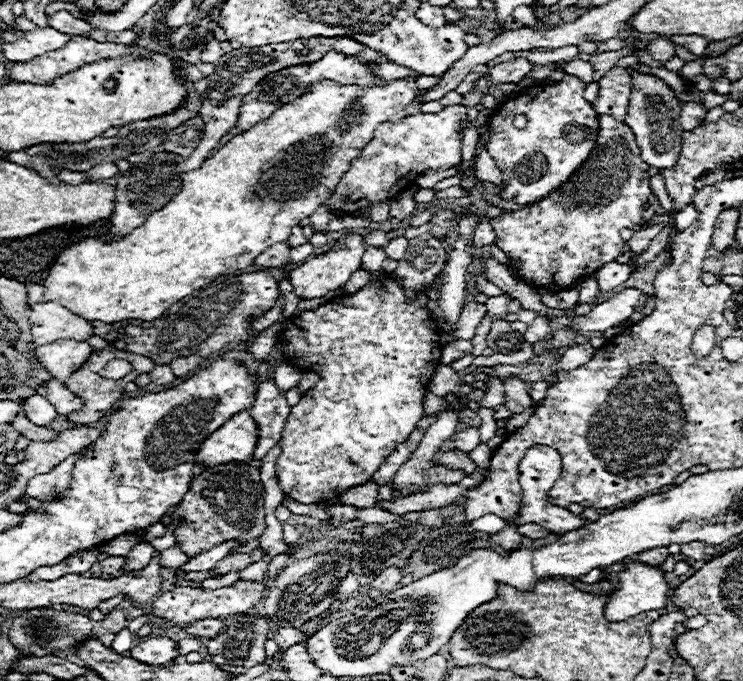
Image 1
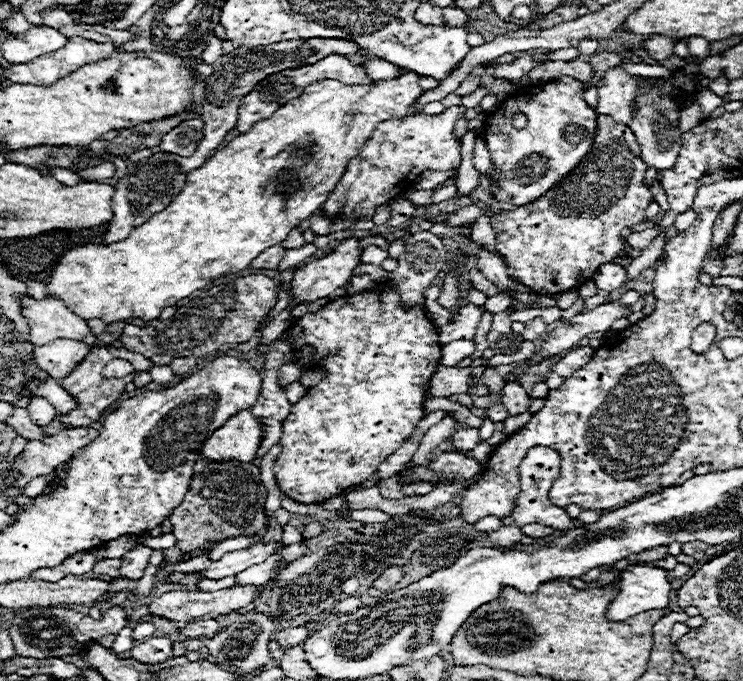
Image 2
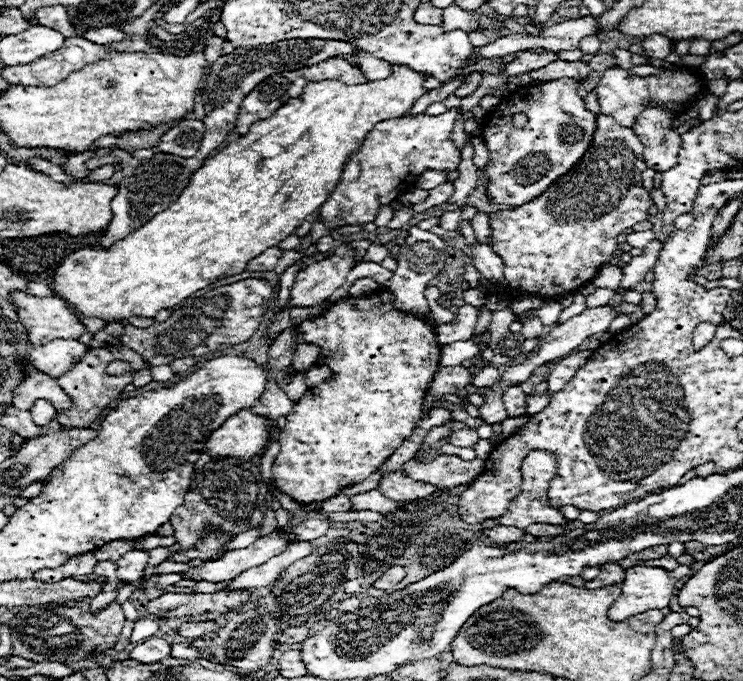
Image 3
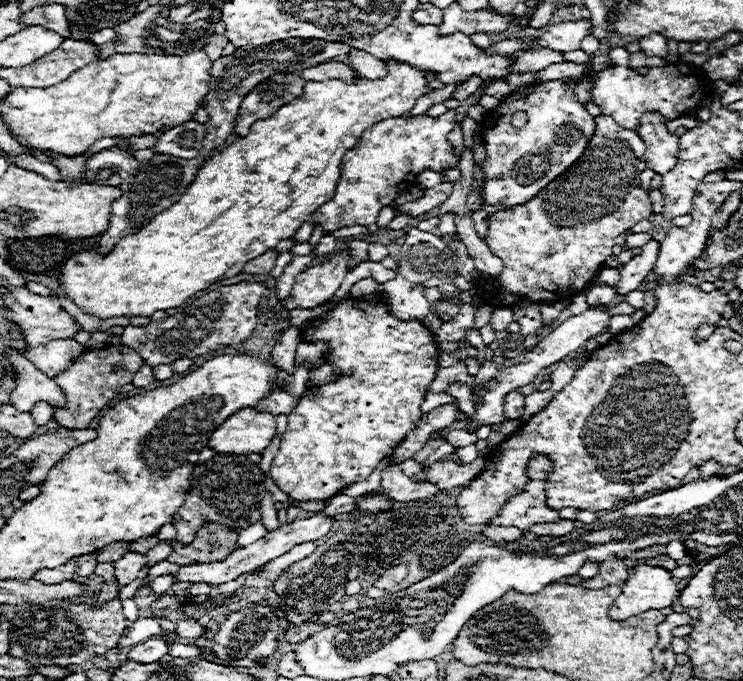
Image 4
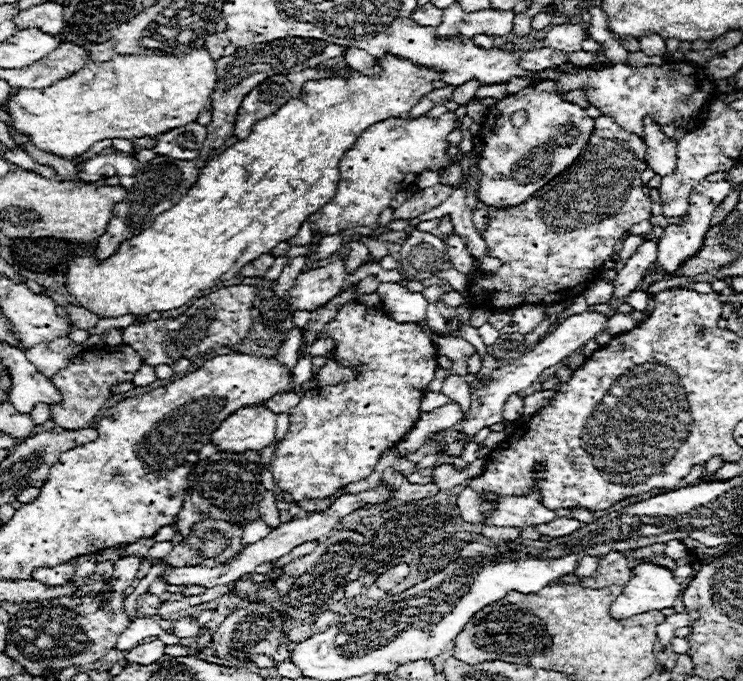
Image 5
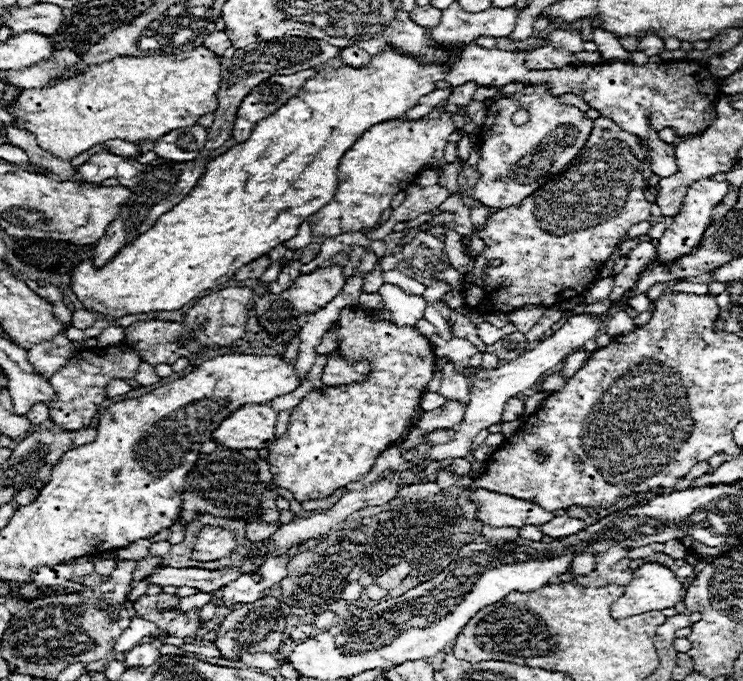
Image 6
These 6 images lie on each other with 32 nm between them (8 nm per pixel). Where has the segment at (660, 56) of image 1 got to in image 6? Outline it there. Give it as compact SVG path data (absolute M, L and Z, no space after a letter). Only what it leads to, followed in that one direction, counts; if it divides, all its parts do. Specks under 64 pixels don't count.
M654 34L640 38L640 52L644 52L646 56L658 56L664 50L666 48L664 48L664 40L662 38L658 40L658 36L654 36Z

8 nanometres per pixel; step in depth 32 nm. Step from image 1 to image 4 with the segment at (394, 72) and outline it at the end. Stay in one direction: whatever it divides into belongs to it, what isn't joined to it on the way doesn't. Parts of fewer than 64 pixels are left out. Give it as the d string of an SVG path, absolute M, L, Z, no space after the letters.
M352 48L352 52L350 52L350 66L354 66L364 78L370 78L370 80L388 76L388 68L386 68L384 60L378 60L358 48Z

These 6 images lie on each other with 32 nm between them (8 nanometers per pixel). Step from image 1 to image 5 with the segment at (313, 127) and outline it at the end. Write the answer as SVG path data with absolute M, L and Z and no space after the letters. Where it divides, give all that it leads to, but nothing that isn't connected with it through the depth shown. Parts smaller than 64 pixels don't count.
M394 56L378 60L384 74L376 78L368 78L352 70L348 80L308 80L298 98L292 98L272 116L258 120L246 140L238 140L222 154L208 160L190 192L186 192L174 208L158 214L150 228L124 240L114 256L106 262L98 262L96 256L76 256L64 274L68 294L76 298L78 306L98 314L100 318L116 318L124 314L146 316L150 312L180 308L200 290L212 288L220 280L234 278L250 260L270 252L278 242L296 236L300 224L336 194L340 158L356 144L360 134L376 122L404 118L420 96L434 90L432 80L442 78L442 74L432 68L420 68Z

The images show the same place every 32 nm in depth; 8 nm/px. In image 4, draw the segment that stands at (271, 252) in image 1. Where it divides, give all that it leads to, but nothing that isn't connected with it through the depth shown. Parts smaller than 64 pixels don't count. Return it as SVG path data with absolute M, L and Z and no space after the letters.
M276 250L264 252L262 256L258 256L258 258L250 260L250 264L246 264L244 272L250 272L250 274L266 274L266 272L270 272L270 270L274 268L274 264L276 264L276 258L278 258L278 256L280 256L280 254L278 254Z

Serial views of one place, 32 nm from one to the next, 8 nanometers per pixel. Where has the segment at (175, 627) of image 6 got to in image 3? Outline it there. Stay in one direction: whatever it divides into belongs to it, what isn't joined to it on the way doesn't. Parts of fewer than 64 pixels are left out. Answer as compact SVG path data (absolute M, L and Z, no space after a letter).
M182 622L182 626L178 628L178 634L184 638L202 638L202 636L210 636L218 630L216 622Z

